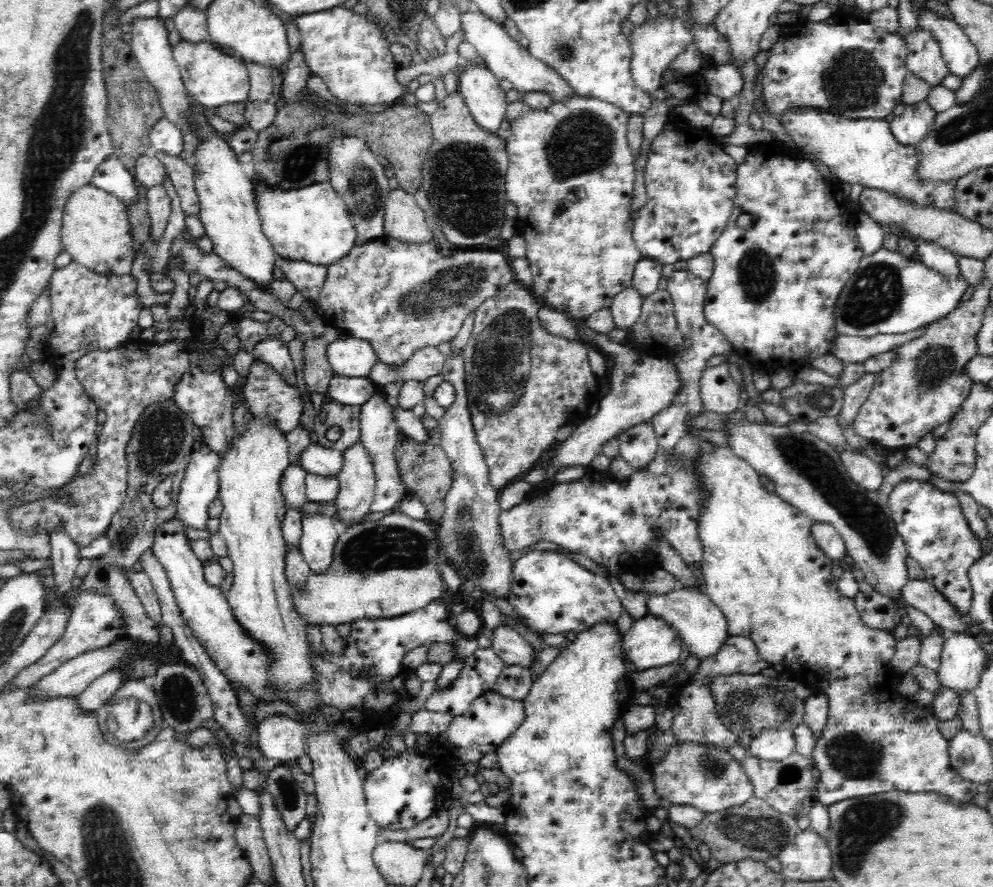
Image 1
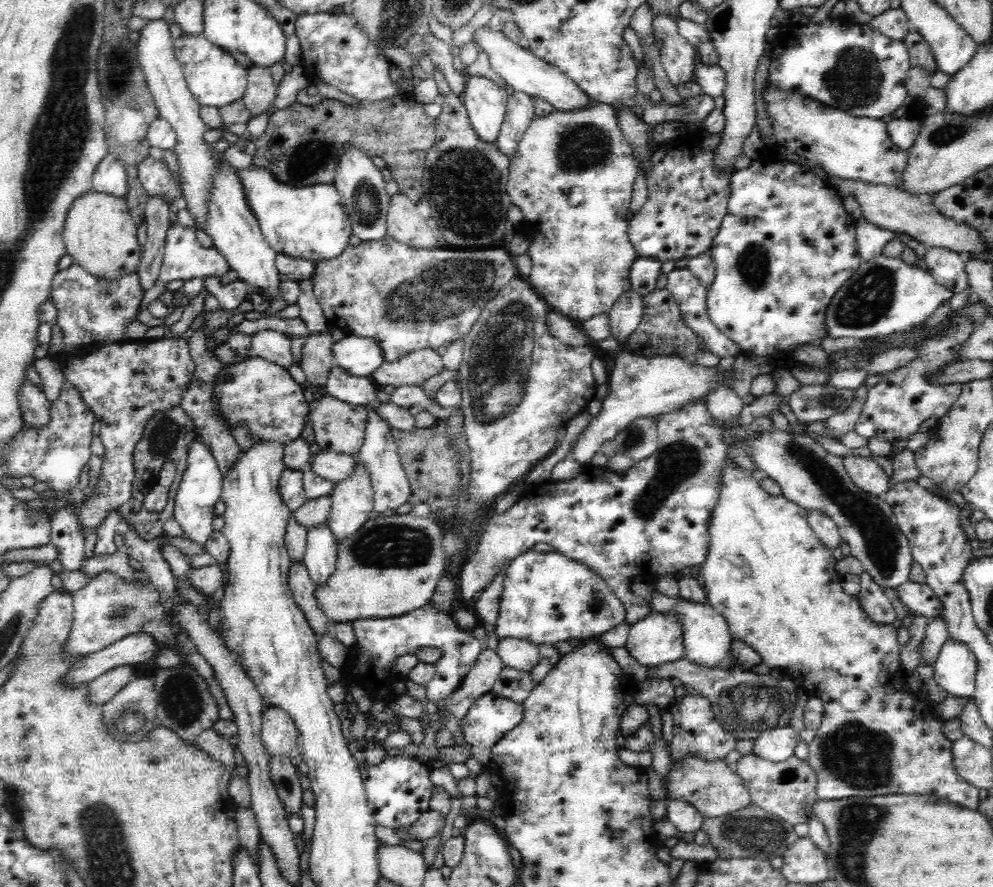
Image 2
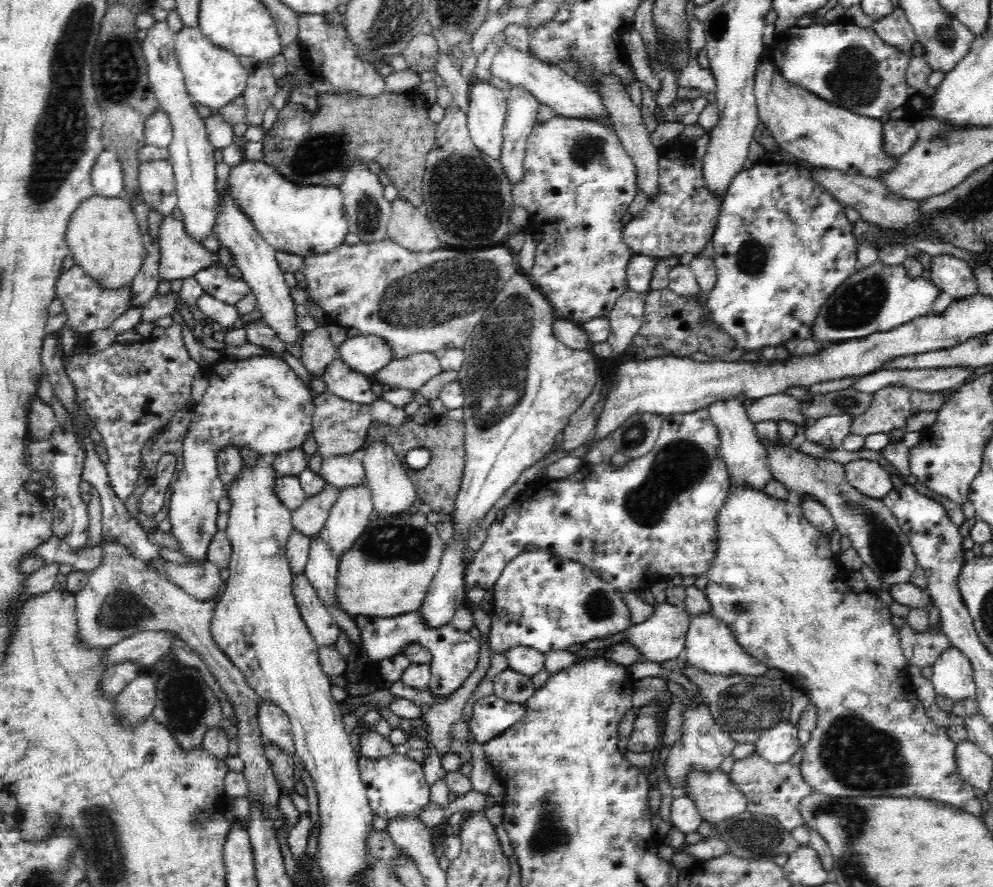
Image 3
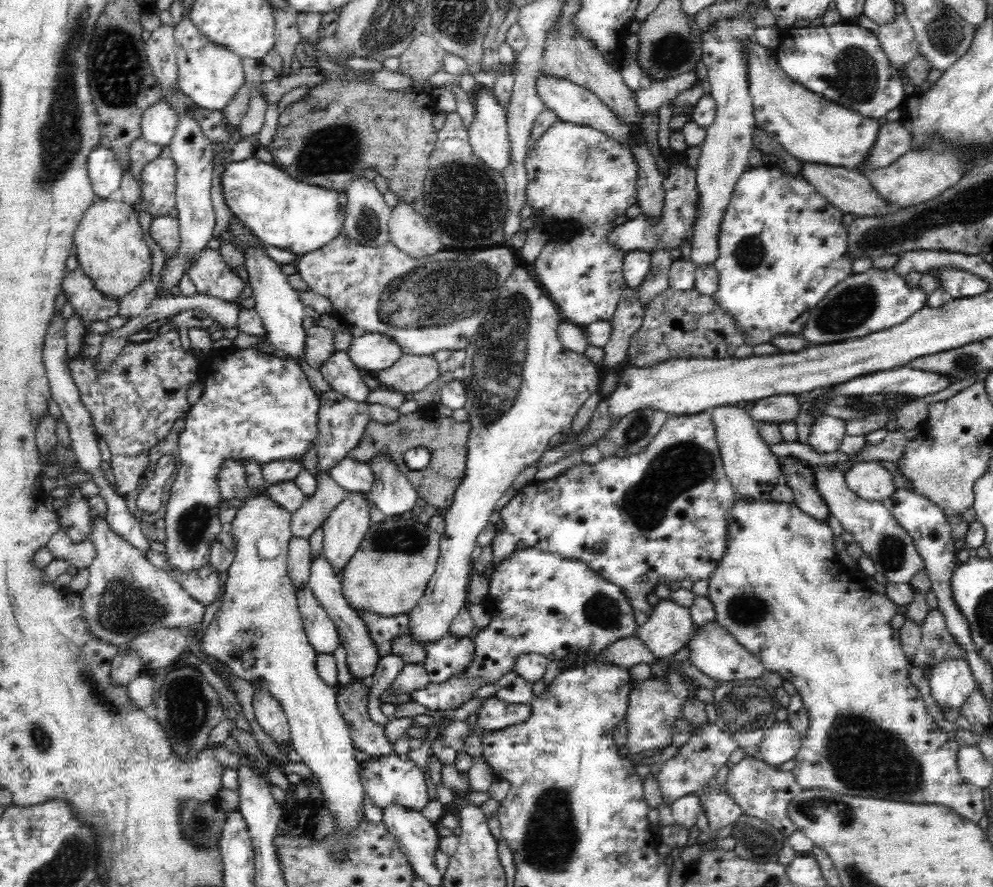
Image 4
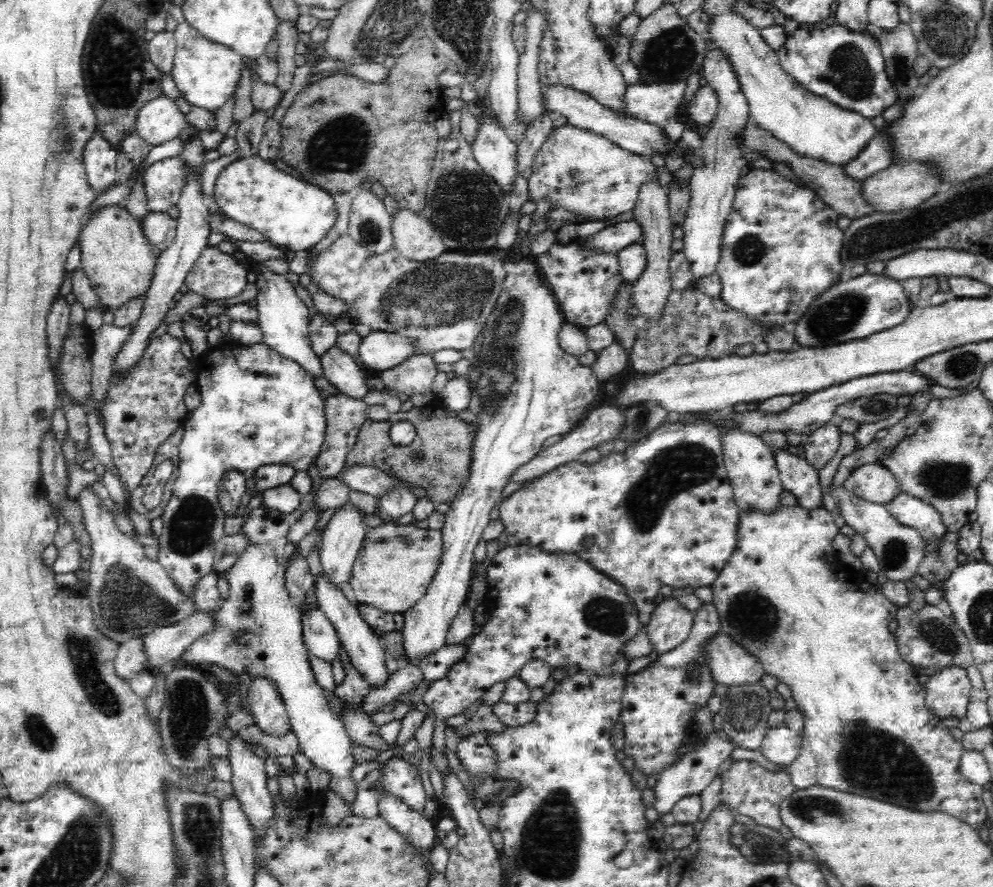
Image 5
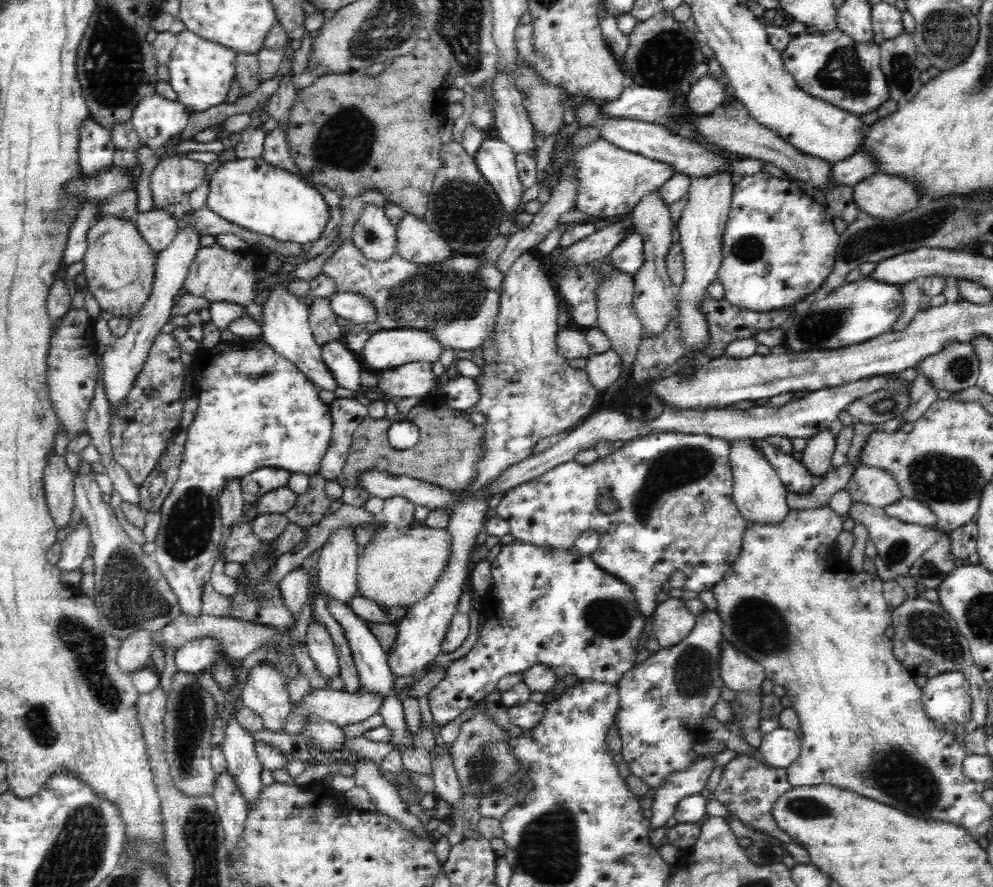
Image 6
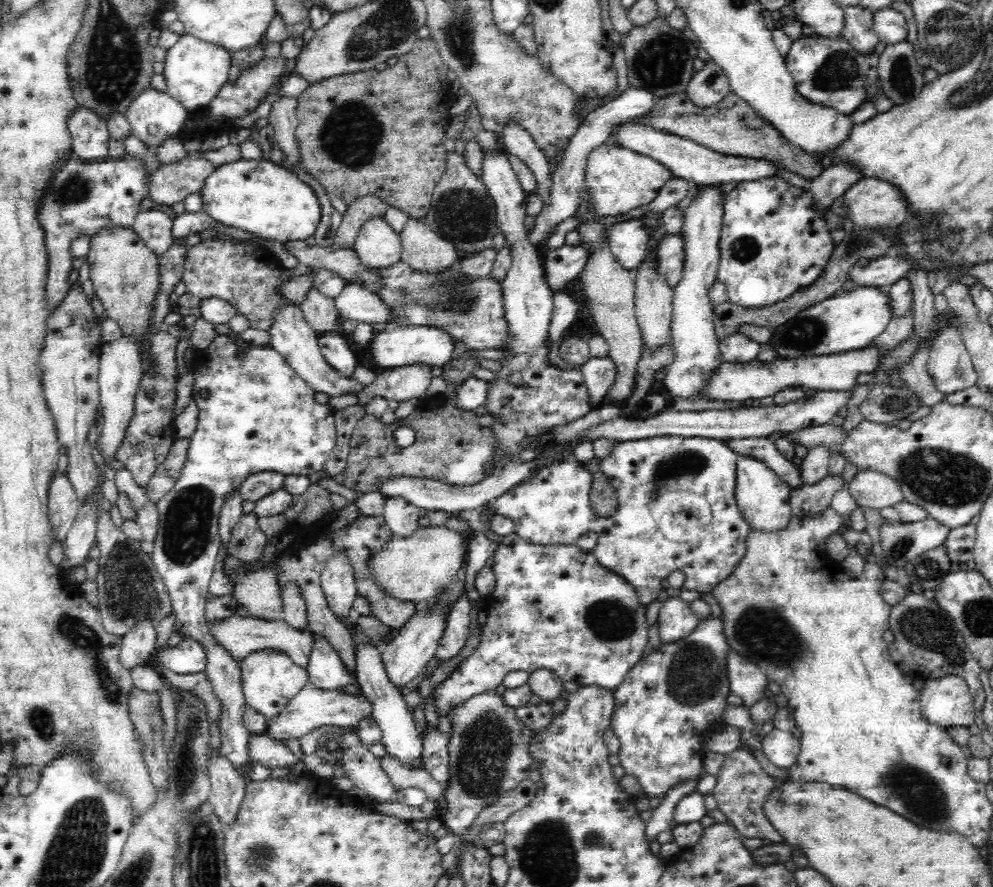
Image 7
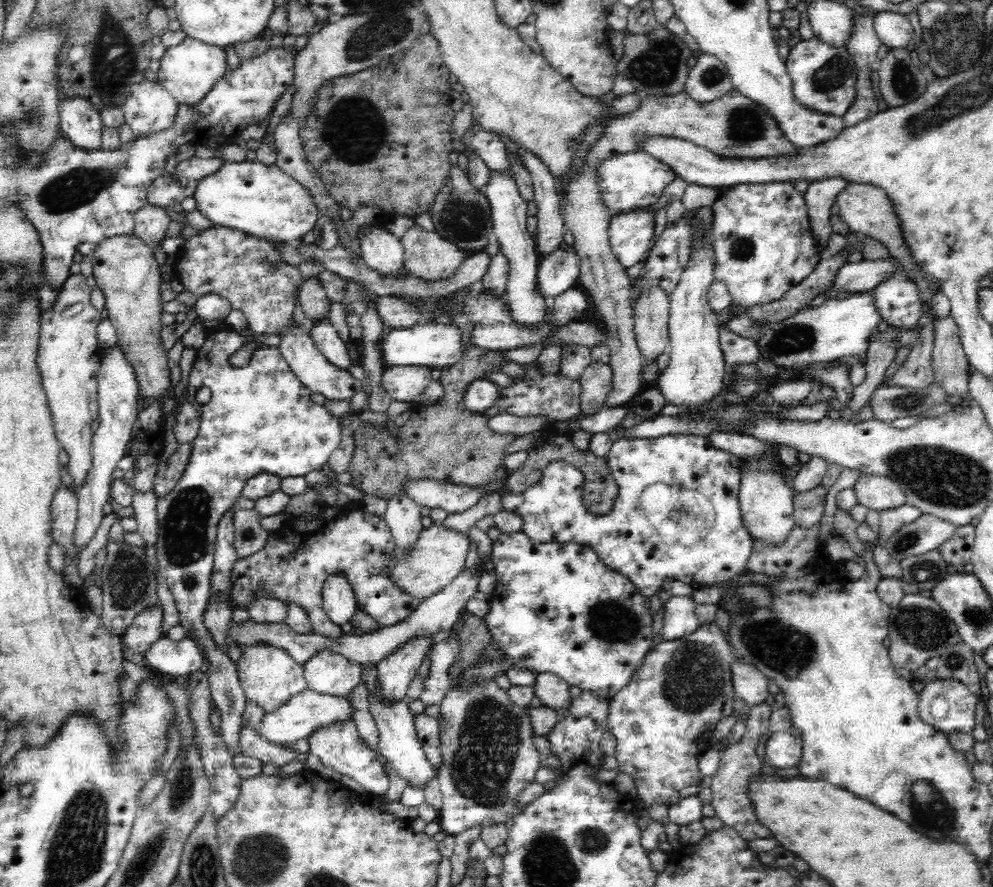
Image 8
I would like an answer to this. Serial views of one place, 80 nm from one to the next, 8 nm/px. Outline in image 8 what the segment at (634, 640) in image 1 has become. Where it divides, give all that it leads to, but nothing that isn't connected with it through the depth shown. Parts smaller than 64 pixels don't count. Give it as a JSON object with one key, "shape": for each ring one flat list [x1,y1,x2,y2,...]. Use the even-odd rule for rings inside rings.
{"shape":[[672,595,665,603,664,625,661,630,664,641,682,638,702,626,695,611,696,607,692,596]]}

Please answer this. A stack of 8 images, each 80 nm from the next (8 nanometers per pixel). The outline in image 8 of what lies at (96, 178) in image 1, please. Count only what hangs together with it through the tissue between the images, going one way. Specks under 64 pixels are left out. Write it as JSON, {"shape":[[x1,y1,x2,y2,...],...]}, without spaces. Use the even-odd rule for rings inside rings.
{"shape":[[64,96,60,100,58,117,61,118,61,132,65,132,72,144,89,152,102,144,102,119,84,98]]}

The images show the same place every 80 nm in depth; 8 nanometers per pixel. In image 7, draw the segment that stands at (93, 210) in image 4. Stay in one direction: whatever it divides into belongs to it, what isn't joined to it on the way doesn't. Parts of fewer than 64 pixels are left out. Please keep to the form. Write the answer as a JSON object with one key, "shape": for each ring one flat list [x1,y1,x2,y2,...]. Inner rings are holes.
{"shape":[[110,227,100,231,92,240,87,254,90,276,96,296,100,298,108,319,118,323,122,337,132,337,140,347,142,374,154,374,151,356,151,312,160,288,159,258,133,229]]}

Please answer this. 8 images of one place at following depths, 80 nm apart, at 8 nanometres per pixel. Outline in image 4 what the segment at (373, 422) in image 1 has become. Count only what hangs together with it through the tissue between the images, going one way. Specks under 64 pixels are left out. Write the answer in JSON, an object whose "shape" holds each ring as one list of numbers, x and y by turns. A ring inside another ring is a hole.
{"shape":[[374,458,369,464,375,476,371,490,374,504,388,517,401,518,415,514,416,489,387,458]]}

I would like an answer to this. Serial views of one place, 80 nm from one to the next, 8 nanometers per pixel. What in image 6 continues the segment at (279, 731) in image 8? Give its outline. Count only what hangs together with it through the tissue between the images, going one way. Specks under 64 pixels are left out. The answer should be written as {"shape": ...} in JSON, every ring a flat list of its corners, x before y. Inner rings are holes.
{"shape":[[330,686,325,688,317,688,310,693,306,693,304,700,296,706,292,705,285,726,280,732,289,735,302,734,303,723,307,719,322,719,322,721,334,723,336,726,348,726,348,724,356,724,370,718,372,714,378,713,378,708,382,704,382,695,372,694,366,691,348,692,331,689]]}

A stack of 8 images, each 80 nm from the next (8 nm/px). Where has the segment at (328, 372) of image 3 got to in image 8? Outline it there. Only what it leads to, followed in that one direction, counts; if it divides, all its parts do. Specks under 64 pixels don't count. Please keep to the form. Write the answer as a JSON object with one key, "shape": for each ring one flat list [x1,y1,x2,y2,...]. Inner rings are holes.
{"shape":[[328,317,325,320,312,322,309,329,314,345,328,359,328,362,340,369,346,369,350,366,350,358,346,353,346,347,344,347,344,343]]}

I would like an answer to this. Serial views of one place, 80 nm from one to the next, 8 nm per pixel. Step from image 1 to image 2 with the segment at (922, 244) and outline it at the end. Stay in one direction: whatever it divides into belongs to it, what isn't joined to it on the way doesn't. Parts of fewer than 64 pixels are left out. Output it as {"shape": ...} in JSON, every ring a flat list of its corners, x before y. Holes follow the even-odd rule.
{"shape":[[927,247,925,262,934,280,949,288,953,294,960,294,969,288,965,258,957,252]]}

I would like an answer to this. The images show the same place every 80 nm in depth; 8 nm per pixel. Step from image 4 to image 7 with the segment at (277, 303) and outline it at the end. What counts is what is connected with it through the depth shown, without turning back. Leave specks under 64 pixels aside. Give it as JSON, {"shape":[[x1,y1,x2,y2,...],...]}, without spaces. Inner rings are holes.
{"shape":[[286,303,273,318,273,325,270,326,272,340,270,347,278,351,285,359,294,373,304,379,315,392,327,394,330,398,355,393,357,394,363,385,354,378,338,372,332,368,318,346,317,334,306,321,300,306]]}

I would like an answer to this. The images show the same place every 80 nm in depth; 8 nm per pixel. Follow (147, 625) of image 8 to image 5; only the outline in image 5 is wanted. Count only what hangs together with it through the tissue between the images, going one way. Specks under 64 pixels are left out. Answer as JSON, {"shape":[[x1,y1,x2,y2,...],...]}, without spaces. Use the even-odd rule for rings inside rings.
{"shape":[[136,636,120,644,116,658,115,670,120,678,130,680,138,673,146,670,147,656,143,650,143,638,146,636]]}

